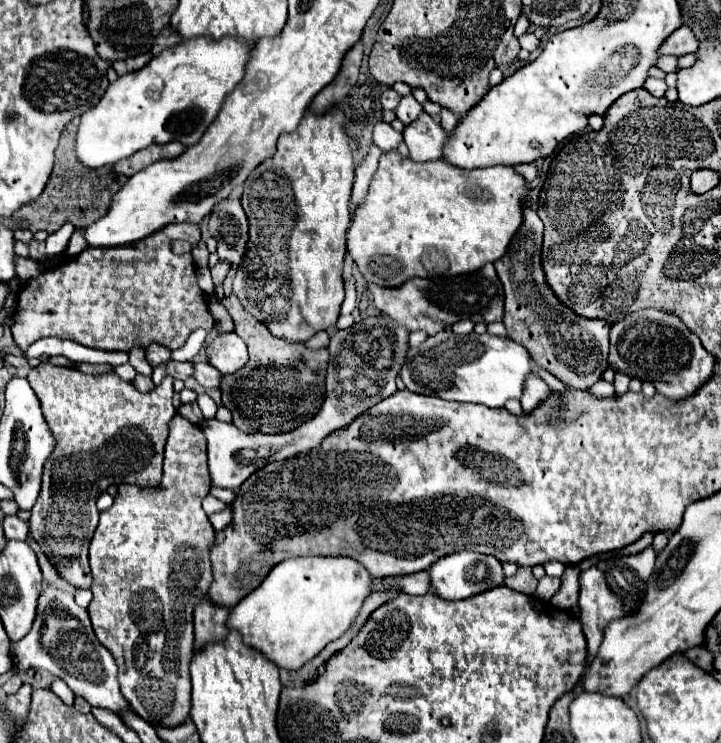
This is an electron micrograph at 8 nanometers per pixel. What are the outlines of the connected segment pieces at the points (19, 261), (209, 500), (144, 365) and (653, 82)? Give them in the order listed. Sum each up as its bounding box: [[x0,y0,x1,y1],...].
[[15,257,43,280],[203,495,225,515],[129,347,153,377],[645,77,667,97]]

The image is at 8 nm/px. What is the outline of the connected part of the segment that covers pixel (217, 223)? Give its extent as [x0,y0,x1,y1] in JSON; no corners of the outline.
[209,199,249,265]

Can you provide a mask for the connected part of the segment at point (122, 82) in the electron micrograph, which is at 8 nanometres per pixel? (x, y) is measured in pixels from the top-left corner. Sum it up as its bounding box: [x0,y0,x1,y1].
[75,37,253,169]

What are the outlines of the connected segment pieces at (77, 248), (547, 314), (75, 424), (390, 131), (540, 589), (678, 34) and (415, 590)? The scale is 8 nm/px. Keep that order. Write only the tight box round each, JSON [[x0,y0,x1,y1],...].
[[65,229,87,259],[495,203,609,389],[27,363,177,587],[373,121,403,151],[535,575,561,601],[659,25,699,57],[375,571,431,595]]

